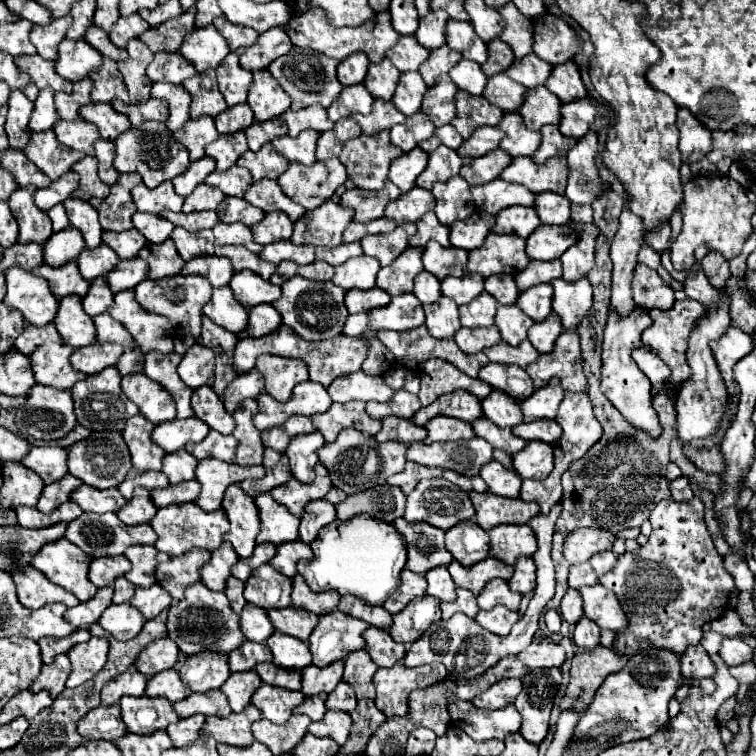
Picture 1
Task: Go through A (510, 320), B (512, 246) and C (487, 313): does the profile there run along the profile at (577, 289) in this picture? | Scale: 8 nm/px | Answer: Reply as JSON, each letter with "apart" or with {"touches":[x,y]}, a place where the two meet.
{"A":"apart","B":"apart","C":"apart"}

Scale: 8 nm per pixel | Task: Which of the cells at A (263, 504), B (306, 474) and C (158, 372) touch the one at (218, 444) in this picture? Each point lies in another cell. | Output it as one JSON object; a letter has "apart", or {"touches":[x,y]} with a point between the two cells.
{"A":"apart","B":"apart","C":"apart"}

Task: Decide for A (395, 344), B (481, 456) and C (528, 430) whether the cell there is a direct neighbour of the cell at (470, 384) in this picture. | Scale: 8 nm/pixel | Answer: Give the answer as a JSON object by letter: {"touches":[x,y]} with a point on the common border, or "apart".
{"A":{"touches":[450,363]},"B":"apart","C":"apart"}

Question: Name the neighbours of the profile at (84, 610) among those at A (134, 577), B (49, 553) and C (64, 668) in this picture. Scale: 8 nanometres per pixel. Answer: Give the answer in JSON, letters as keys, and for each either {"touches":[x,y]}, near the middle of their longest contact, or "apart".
{"A":"apart","B":{"touches":[90,598]},"C":"apart"}

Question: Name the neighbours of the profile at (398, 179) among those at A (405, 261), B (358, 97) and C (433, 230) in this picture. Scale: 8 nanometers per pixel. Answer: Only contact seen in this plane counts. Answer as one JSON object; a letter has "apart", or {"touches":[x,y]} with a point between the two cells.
{"A":"apart","B":"apart","C":"apart"}

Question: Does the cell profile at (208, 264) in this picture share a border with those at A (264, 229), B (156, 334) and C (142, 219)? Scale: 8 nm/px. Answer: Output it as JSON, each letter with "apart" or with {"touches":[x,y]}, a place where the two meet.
{"A":"apart","B":"apart","C":"apart"}

